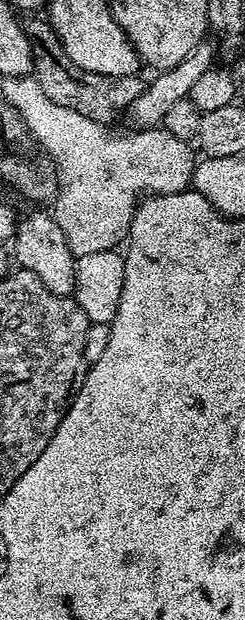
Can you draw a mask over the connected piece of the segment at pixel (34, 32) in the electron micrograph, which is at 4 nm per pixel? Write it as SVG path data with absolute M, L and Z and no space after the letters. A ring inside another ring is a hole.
M29 18L24 21L25 33L33 47L33 72L43 91L59 106L67 106L84 117L109 126L116 116L124 117L135 98L143 94L146 81L140 75L135 76L108 76L107 74L91 74L87 70L79 70L71 58L63 50L55 30L50 26L48 19Z

